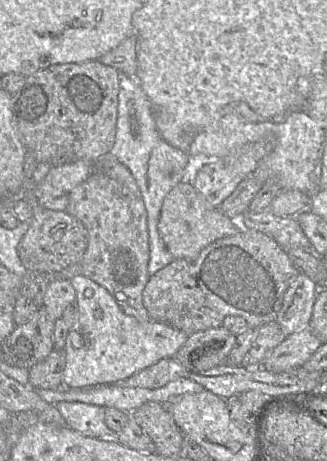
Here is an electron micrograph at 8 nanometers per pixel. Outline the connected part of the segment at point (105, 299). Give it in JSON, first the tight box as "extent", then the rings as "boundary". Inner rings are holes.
{"extent":[63,274,189,388],"boundary":[[[82,274],[71,278],[70,283],[76,292],[78,320],[66,338],[63,384],[71,388],[114,384],[129,378],[160,359],[173,358],[189,337],[169,324],[139,322],[126,315],[105,288]],[[86,289],[93,293],[90,298],[84,296]],[[96,308],[103,311],[100,319],[94,317]]]}

